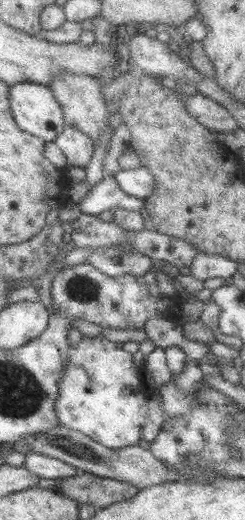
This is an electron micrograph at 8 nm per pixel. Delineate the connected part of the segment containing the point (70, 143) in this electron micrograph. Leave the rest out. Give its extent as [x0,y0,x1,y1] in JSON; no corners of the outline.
[56,125,96,169]

